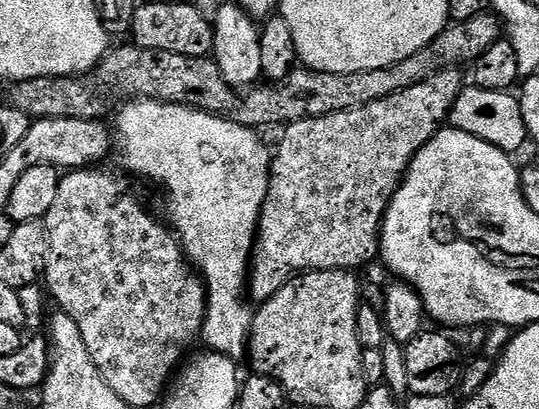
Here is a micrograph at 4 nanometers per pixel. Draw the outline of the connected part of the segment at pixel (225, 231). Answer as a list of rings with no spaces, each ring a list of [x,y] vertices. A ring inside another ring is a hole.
[[[132,99],[125,105],[128,106],[117,115],[114,124],[120,161],[129,169],[129,174],[149,177],[168,192],[167,220],[178,234],[187,256],[198,266],[208,294],[203,340],[208,340],[209,350],[233,359],[243,358],[254,316],[253,306],[246,296],[250,262],[256,244],[256,226],[260,224],[260,212],[268,195],[268,180],[272,176],[273,150],[270,147],[268,150],[267,143],[256,134],[259,132],[255,128],[239,125],[229,118],[219,117],[217,113],[194,109],[191,105],[151,99]]]

